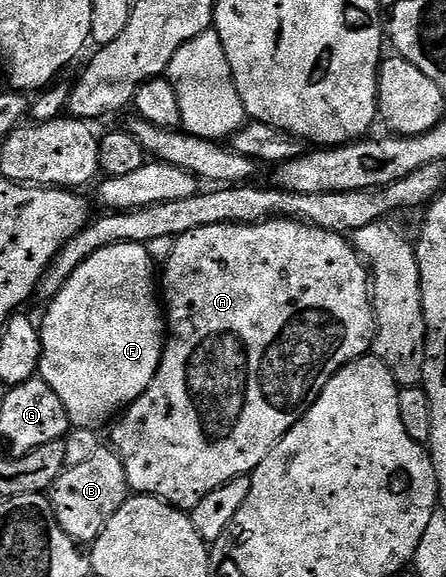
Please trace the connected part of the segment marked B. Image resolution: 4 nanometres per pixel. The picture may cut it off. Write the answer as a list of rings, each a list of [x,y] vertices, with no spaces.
[[[100,446],[89,461],[82,465],[68,467],[49,492],[51,508],[55,511],[55,519],[69,533],[69,537],[80,545],[95,542],[105,525],[113,521],[113,513],[125,505],[129,498],[129,488],[125,477],[125,465],[121,457],[110,446]]]

